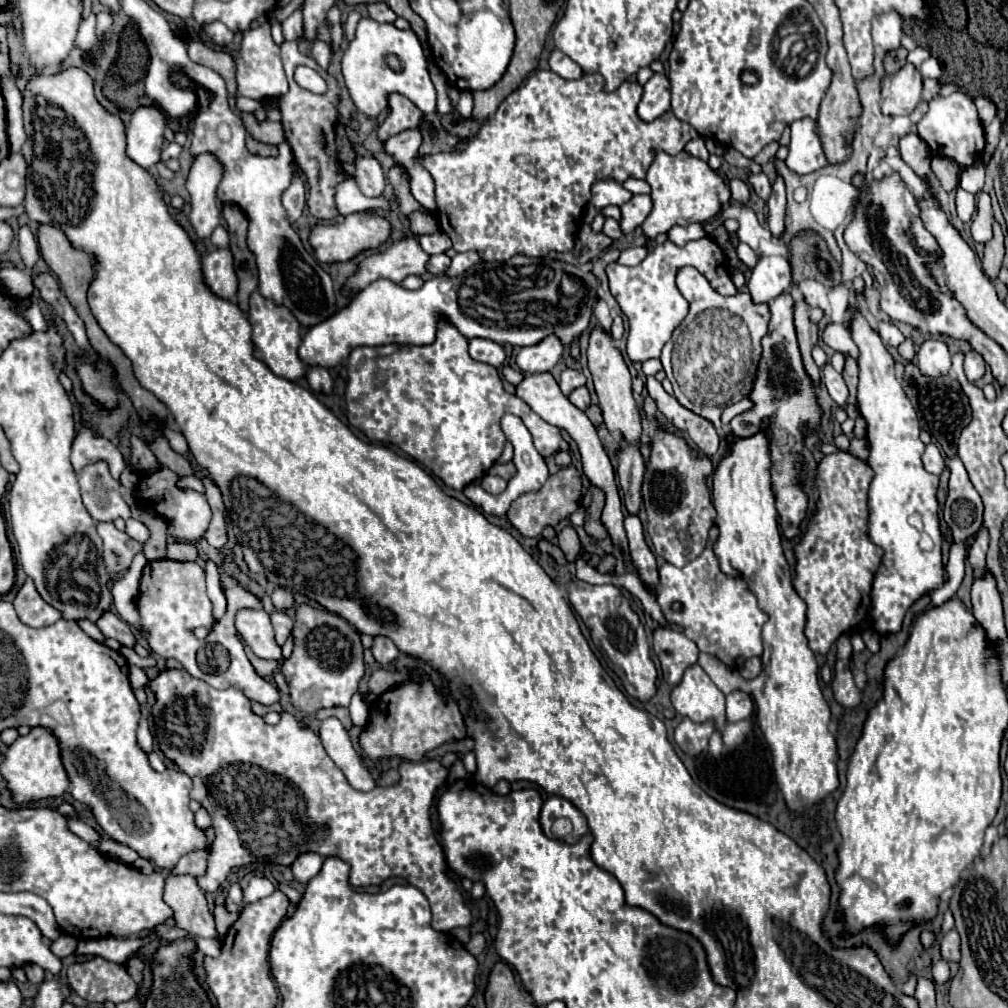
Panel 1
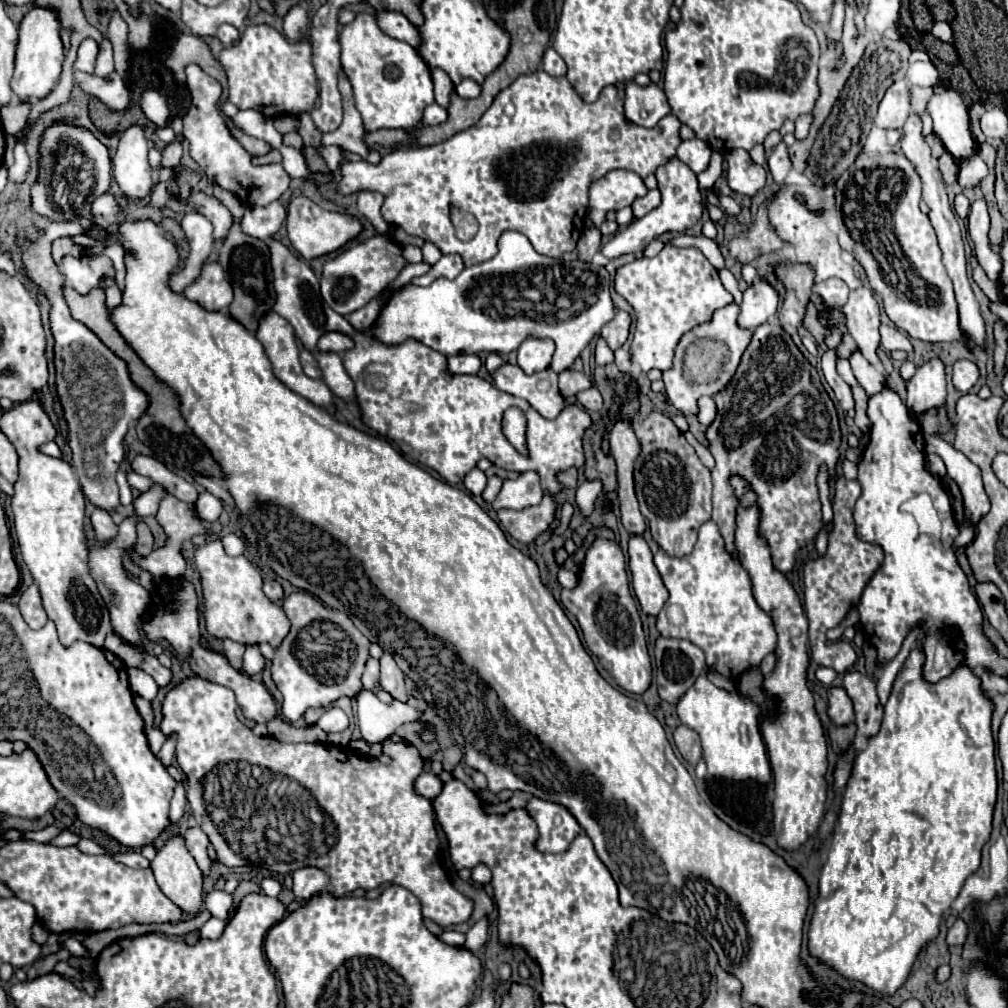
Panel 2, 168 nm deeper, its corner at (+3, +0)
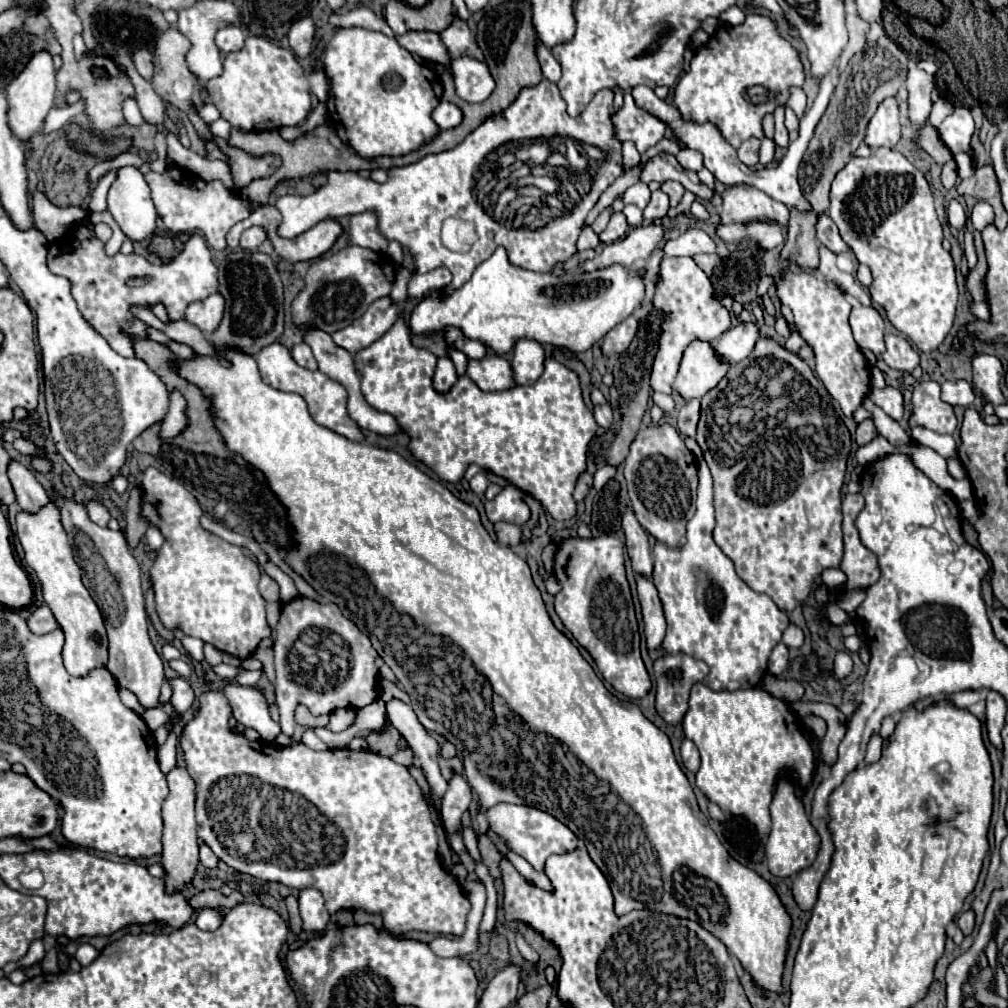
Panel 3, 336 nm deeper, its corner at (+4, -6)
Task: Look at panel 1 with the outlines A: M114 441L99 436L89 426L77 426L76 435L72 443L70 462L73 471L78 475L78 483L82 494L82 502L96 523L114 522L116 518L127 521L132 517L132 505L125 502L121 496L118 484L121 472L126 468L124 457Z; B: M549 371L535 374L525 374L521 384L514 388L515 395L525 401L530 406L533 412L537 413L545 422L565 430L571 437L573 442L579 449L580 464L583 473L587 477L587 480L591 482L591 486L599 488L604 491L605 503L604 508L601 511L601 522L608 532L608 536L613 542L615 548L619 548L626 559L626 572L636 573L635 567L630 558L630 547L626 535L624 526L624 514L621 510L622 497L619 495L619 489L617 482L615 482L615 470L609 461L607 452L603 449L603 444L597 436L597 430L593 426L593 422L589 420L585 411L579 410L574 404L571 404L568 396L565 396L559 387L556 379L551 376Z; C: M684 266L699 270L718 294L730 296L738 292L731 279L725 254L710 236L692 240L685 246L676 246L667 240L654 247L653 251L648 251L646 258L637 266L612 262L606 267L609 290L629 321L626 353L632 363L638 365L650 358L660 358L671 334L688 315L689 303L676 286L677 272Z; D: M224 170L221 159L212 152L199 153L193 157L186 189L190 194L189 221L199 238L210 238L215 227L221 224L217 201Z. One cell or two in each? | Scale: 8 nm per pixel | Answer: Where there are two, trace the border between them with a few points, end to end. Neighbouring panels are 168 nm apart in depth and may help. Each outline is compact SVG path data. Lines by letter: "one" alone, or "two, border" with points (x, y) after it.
A: two, border (78, 475), (86, 465), (103, 461), (108, 471), (117, 480)
B: one
C: one
D: one

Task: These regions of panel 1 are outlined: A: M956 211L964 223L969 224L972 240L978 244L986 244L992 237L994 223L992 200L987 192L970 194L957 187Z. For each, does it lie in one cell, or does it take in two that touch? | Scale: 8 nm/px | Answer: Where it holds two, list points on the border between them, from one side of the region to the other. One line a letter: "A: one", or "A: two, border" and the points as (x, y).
A: two, border (976, 195), (975, 210), (971, 216), (970, 223)

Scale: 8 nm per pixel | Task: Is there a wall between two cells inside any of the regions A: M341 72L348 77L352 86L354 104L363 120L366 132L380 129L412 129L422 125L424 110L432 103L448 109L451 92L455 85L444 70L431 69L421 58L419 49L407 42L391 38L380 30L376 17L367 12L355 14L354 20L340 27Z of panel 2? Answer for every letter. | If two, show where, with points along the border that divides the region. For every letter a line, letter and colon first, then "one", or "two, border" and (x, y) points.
A: two, border (431, 69), (430, 75), (435, 102)

